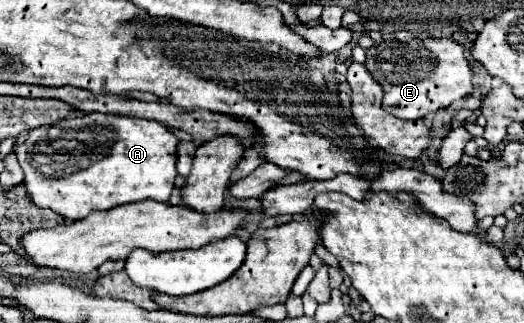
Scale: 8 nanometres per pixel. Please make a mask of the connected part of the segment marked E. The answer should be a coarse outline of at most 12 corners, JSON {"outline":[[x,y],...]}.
{"outline":[[453,39],[383,41],[365,67],[383,107],[421,119],[473,93]]}

